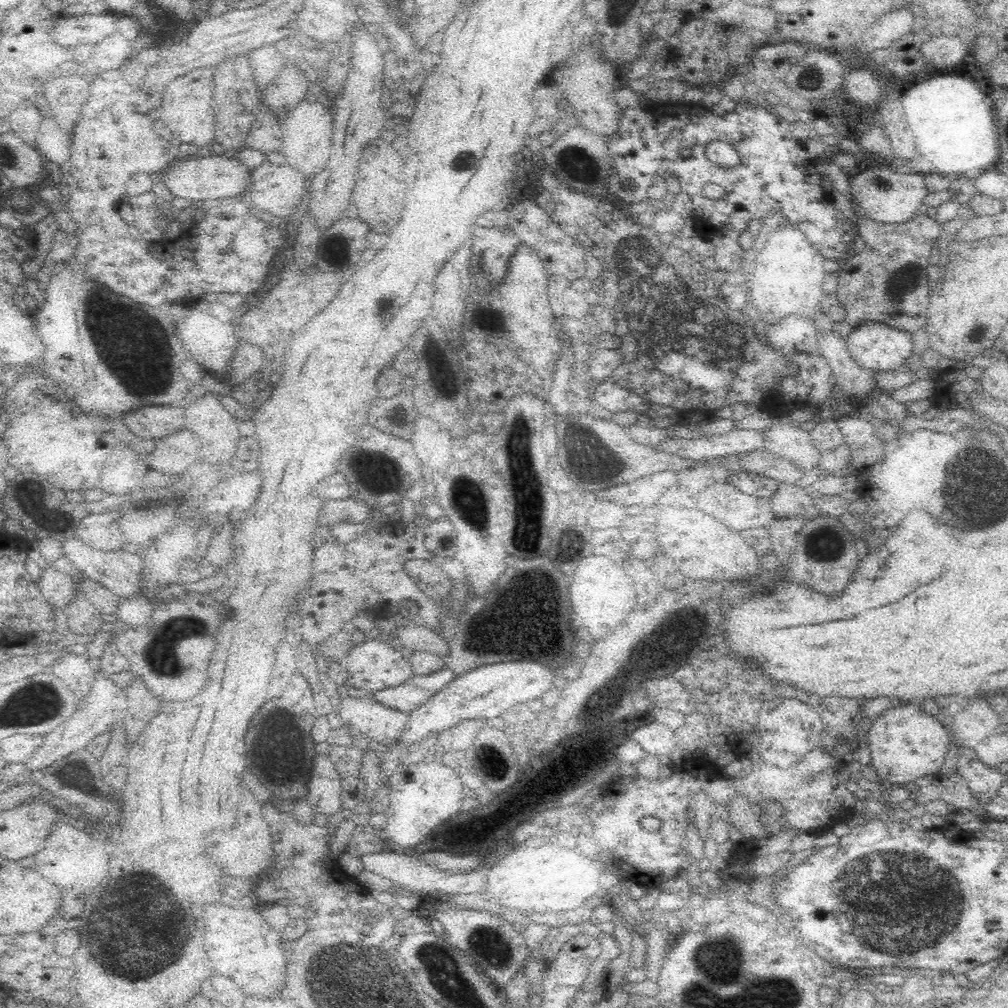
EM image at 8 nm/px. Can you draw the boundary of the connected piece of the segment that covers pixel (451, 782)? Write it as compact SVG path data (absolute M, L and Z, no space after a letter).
M402 762L396 767L396 772L388 771L392 775L390 812L394 814L386 814L384 834L392 850L404 852L424 842L436 826L440 826L444 820L458 813L460 802L462 802L464 774L456 776L454 770L436 762L420 762L420 764Z

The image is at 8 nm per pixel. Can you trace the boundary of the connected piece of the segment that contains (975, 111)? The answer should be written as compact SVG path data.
M968 69L936 70L918 76L905 84L897 99L903 115L910 124L916 142L914 148L934 164L936 179L945 181L950 174L968 174L966 187L983 172L990 171L1000 162L1000 143L997 136L994 107L990 103L987 89L980 78Z

